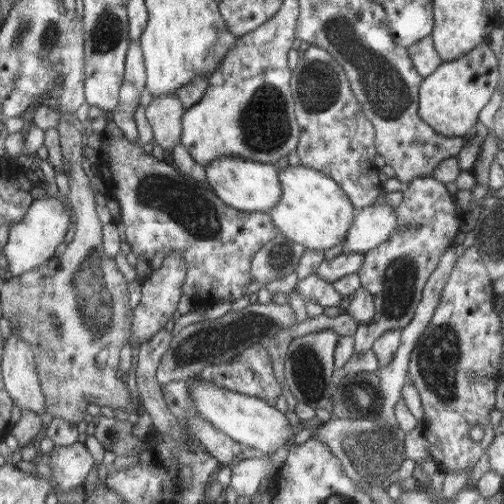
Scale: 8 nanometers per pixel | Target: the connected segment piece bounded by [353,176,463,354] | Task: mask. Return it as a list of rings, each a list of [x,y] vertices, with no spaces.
[[[431,176],[413,178],[401,192],[403,200],[395,206],[397,228],[391,232],[389,240],[363,254],[365,260],[357,272],[361,286],[371,294],[375,304],[375,316],[367,324],[361,324],[353,334],[357,354],[371,350],[373,342],[383,334],[409,326],[417,304],[423,298],[427,278],[437,268],[441,254],[453,248],[453,236],[463,220],[463,216],[455,210],[455,198],[449,196],[445,182],[437,182]]]

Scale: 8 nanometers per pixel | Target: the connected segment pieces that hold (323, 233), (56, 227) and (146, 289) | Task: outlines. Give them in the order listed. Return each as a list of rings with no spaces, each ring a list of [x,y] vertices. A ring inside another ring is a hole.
[[[301,164],[287,168],[277,166],[277,176],[281,182],[281,200],[267,210],[275,228],[291,238],[291,242],[299,242],[311,250],[327,250],[339,242],[343,244],[343,240],[347,238],[347,230],[357,214],[345,190],[333,178],[327,178],[327,174]]]
[[[43,196],[31,202],[31,206],[27,208],[25,216],[21,222],[15,222],[9,228],[9,242],[1,248],[1,252],[7,256],[9,262],[9,272],[13,276],[21,276],[29,270],[35,270],[39,266],[43,266],[49,258],[53,258],[53,252],[59,244],[63,244],[67,228],[69,228],[69,210],[63,206],[63,198],[57,196]]]
[[[169,254],[165,256],[163,264],[149,274],[149,278],[141,284],[141,302],[137,304],[137,308],[133,310],[133,340],[135,342],[145,342],[151,336],[155,336],[159,330],[165,330],[171,326],[171,316],[173,312],[177,312],[177,304],[181,294],[181,284],[183,284],[183,276],[185,276],[185,262],[179,254]]]

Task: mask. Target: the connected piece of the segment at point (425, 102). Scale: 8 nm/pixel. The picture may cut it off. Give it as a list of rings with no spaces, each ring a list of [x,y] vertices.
[[[487,42],[475,46],[465,56],[455,60],[445,60],[437,66],[433,74],[423,78],[419,86],[419,116],[427,126],[443,136],[465,136],[479,122],[479,110],[489,102],[497,82],[499,82],[499,58]]]

